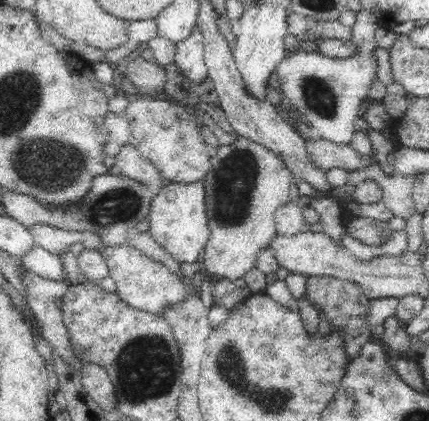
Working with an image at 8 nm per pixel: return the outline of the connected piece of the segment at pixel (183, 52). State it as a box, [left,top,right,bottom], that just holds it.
[173,25,209,84]

